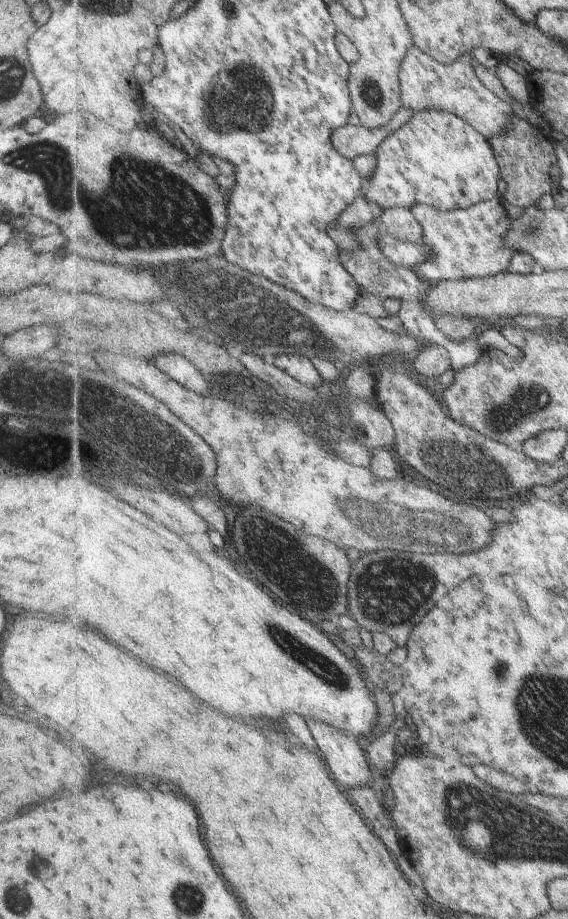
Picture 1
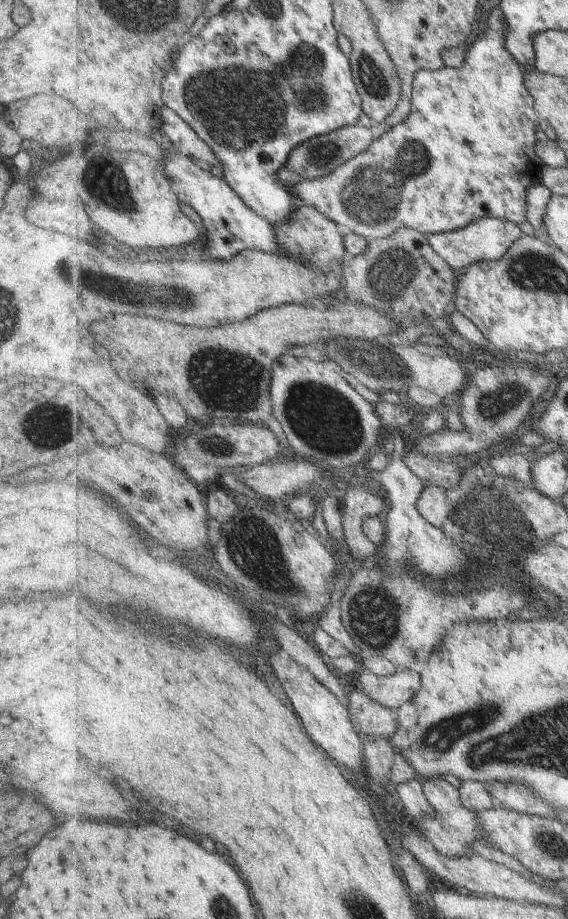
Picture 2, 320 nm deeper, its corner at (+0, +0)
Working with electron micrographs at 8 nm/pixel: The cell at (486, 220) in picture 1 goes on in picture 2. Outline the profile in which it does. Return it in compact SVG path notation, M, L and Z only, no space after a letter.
M484 218L472 223L465 229L449 233L433 233L427 235L431 248L439 253L460 274L476 262L496 261L521 238L522 233L513 221L496 218Z

